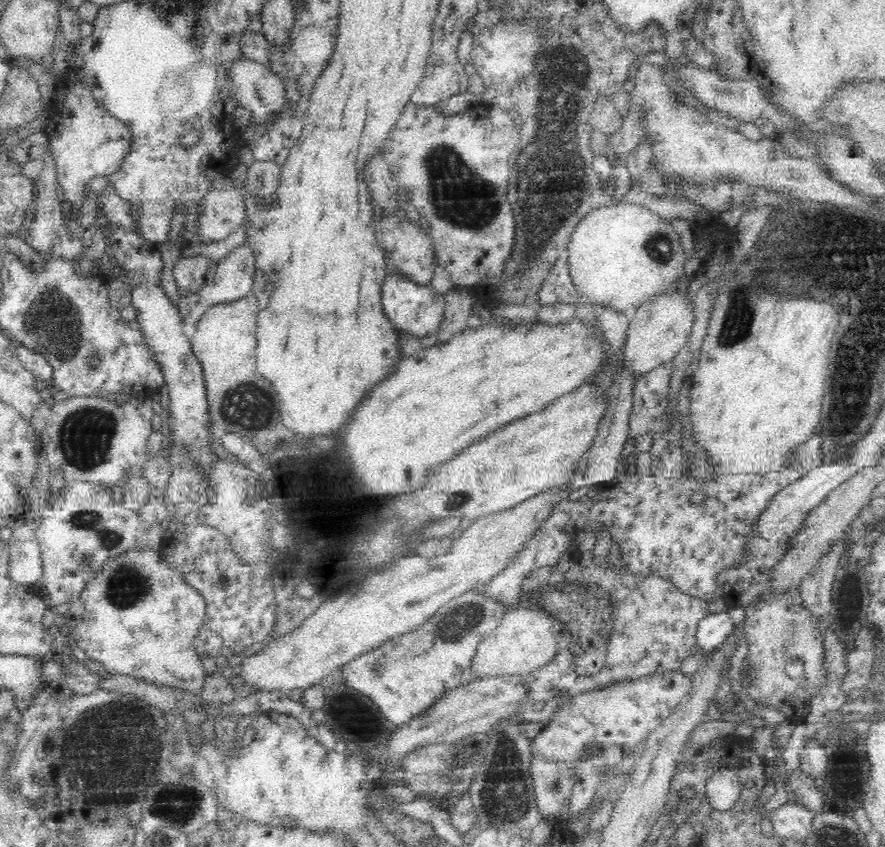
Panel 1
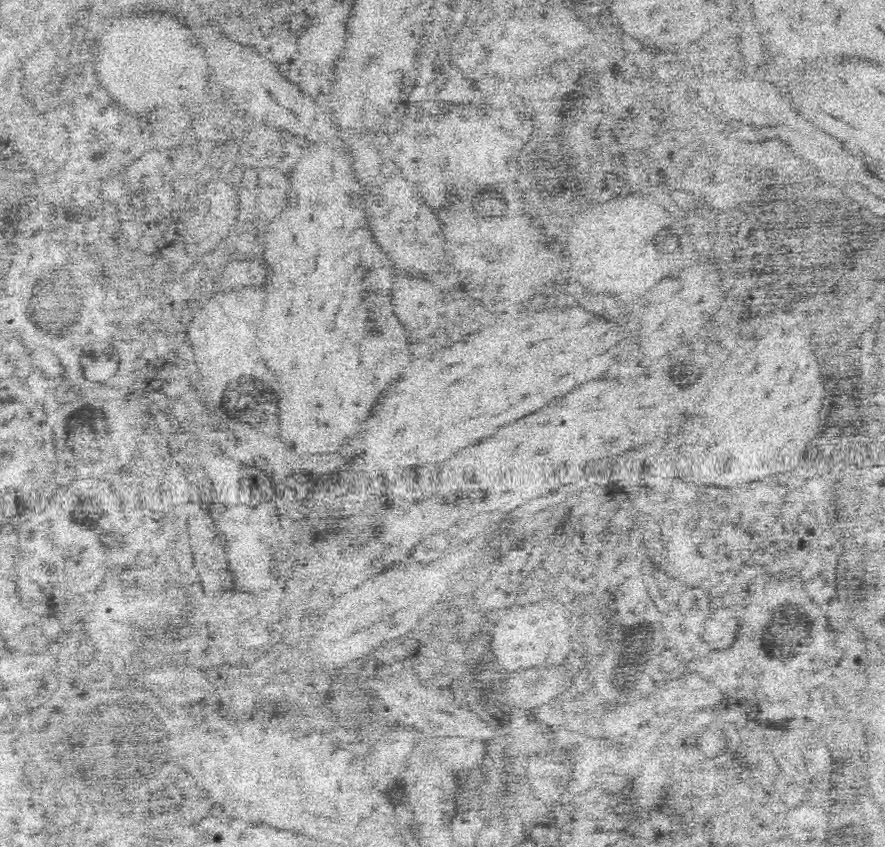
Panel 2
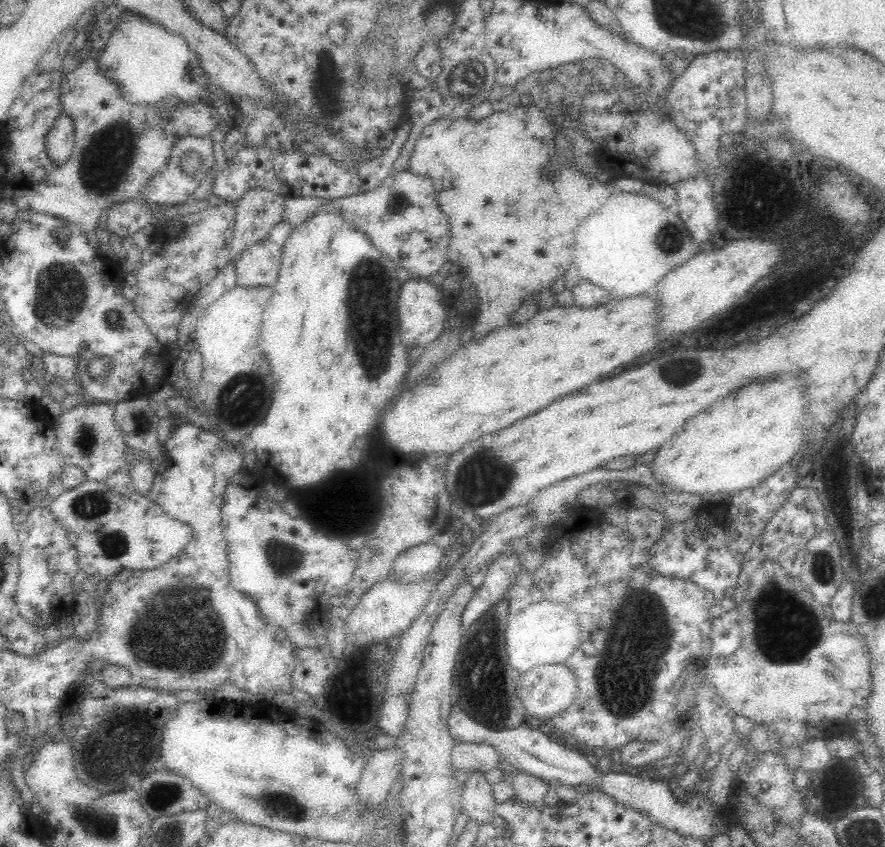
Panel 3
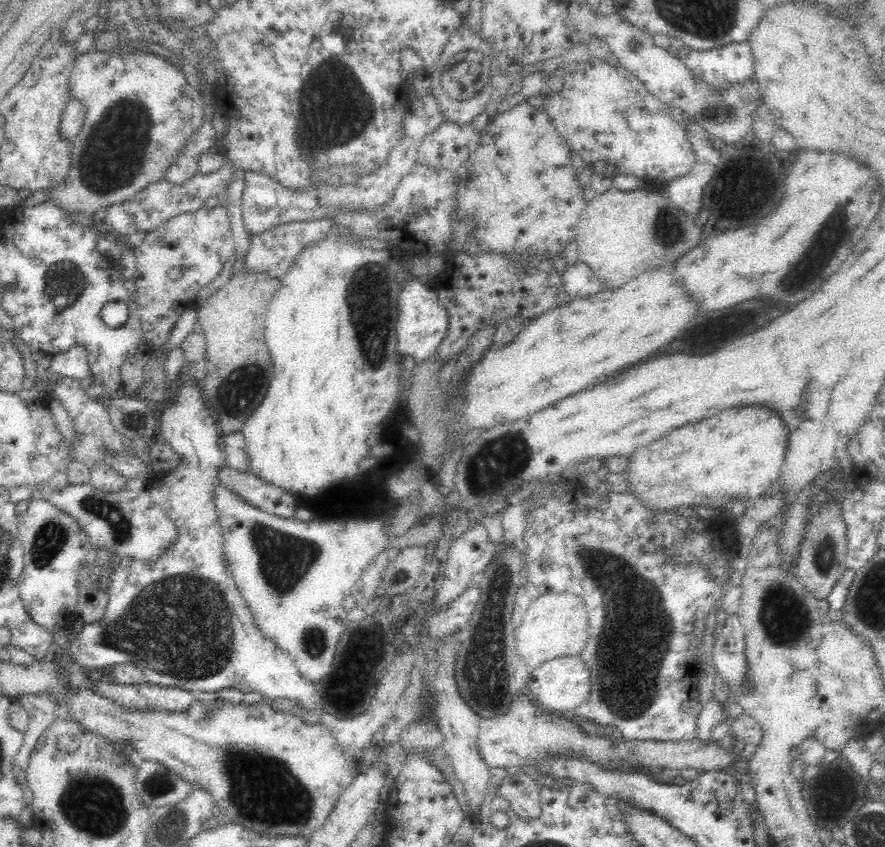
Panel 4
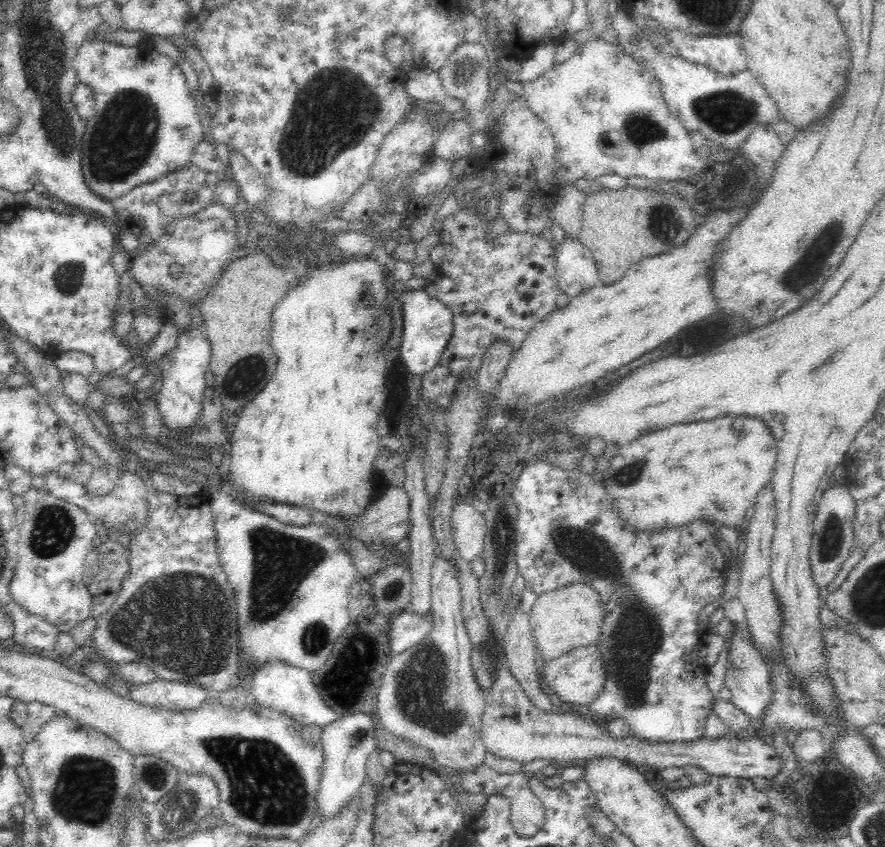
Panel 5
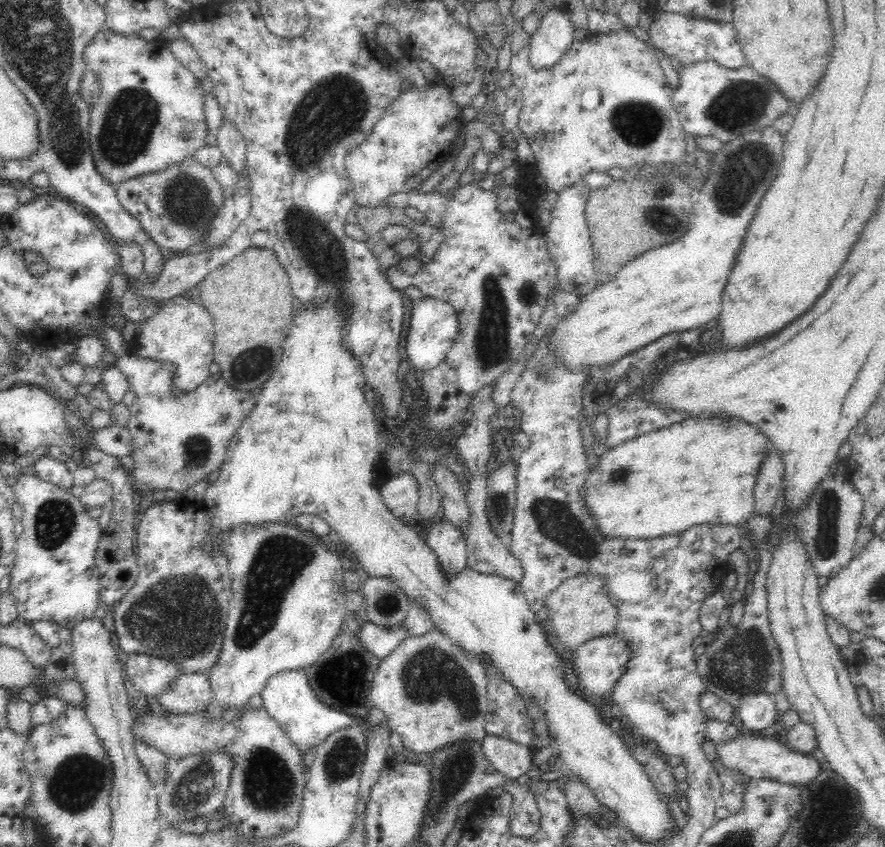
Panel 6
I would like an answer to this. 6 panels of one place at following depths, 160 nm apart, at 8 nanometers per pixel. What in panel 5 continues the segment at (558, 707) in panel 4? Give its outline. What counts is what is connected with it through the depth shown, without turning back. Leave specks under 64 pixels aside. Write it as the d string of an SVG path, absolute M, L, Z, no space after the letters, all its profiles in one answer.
M596 645L572 649L542 665L543 668L538 672L539 678L542 678L540 683L546 684L543 688L549 688L560 699L563 707L567 704L583 707L592 703L600 695L604 686L604 661L600 659Z

